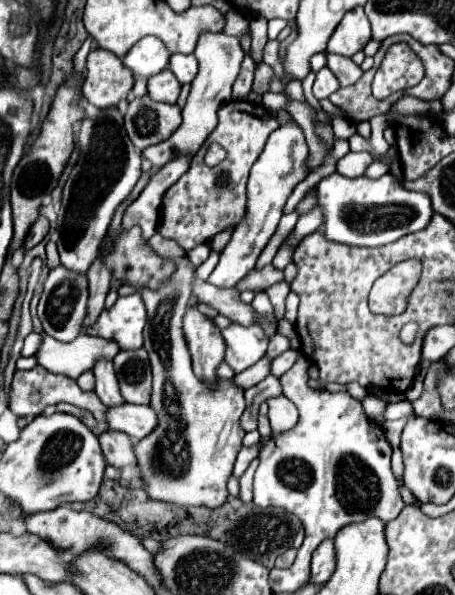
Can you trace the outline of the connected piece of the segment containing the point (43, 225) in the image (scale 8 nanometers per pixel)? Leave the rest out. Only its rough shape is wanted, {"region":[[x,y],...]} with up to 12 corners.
{"region":[[40,216],[32,224],[24,248],[32,250],[46,234],[48,220]]}

